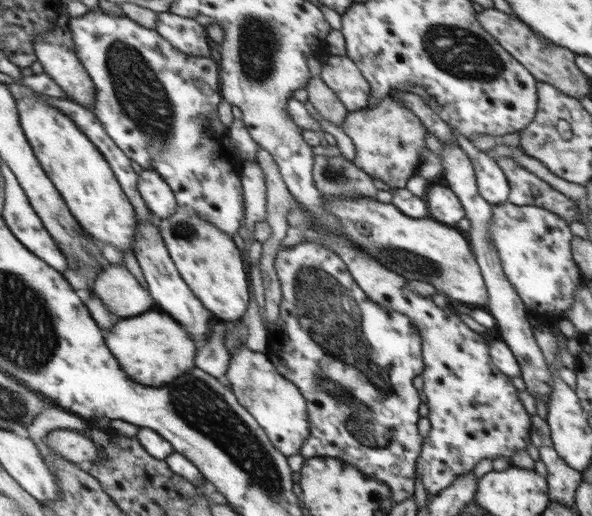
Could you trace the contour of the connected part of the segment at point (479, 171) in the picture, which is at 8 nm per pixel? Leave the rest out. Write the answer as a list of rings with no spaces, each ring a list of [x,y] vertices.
[[[451,128],[458,146],[468,156],[475,167],[477,187],[480,194],[491,204],[503,204],[509,198],[510,186],[505,173],[500,169],[495,158],[490,158],[486,152],[480,151],[467,137]]]

